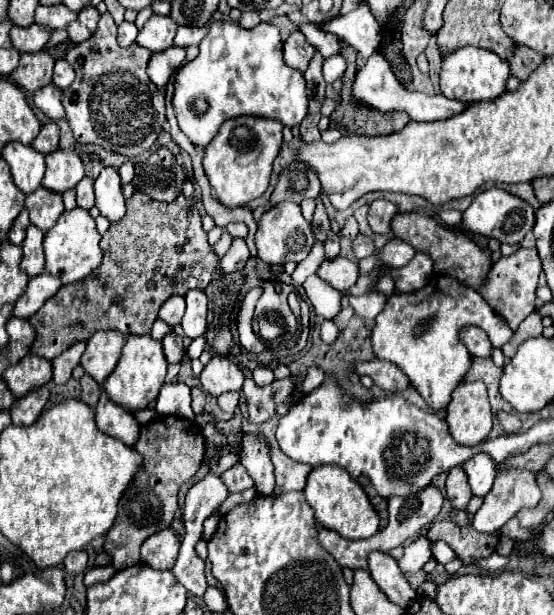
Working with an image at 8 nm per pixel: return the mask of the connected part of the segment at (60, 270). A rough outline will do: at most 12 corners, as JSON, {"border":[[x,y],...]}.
{"border":[[64,210],[44,236],[46,272],[72,284],[102,262],[96,222]]}

